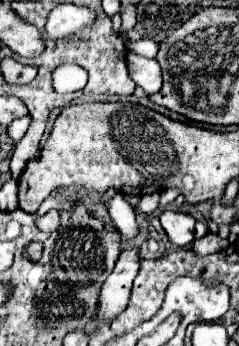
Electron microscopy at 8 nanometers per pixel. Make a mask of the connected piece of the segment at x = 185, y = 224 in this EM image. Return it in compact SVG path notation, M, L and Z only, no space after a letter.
M162 211L160 223L168 235L168 239L178 247L188 247L194 241L194 217L180 211Z

